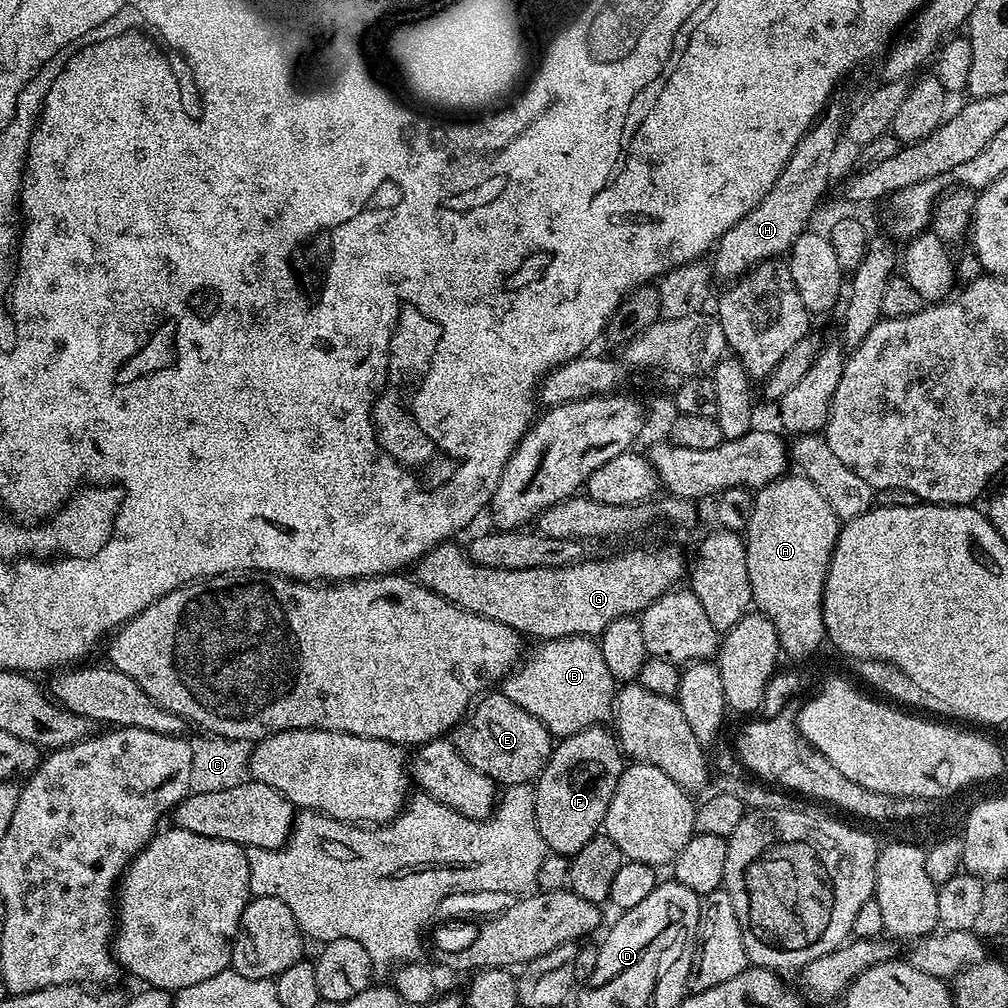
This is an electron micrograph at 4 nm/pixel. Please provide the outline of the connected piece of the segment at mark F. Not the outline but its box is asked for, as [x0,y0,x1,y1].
[533,726,624,858]

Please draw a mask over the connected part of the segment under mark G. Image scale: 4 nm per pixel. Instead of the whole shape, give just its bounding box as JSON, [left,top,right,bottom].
[419,542,686,641]

